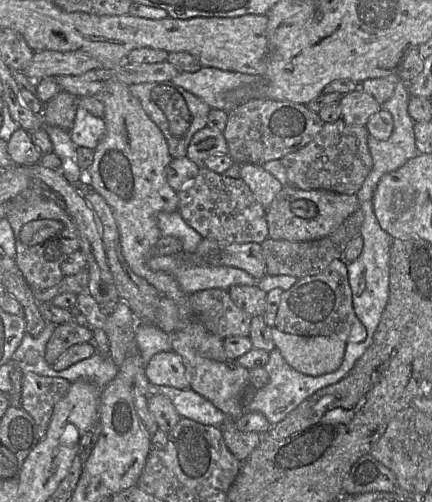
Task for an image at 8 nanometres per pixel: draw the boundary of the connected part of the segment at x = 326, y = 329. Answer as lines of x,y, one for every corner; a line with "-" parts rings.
335,259
319,274
300,278
284,291
274,327
300,336
339,337
346,342
355,343
364,341
367,330
353,308
347,264
344,259

